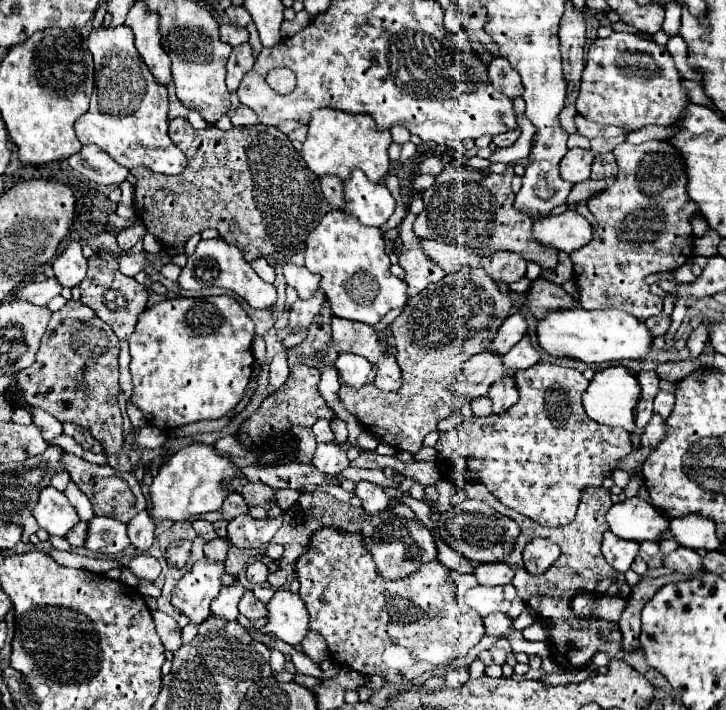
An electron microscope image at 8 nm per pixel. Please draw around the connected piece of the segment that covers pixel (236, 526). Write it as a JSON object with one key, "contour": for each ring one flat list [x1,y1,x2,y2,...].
{"contour":[[236,516,228,524,228,538,238,548,260,548,266,546,274,534,280,530,282,518,262,518,256,520,252,516]]}

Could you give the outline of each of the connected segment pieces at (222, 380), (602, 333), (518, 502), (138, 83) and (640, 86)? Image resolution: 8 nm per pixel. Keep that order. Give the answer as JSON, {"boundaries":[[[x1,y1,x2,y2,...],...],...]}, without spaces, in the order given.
{"boundaries":[[[230,296,176,298,154,304,138,316,136,330,128,338,132,356,130,374,134,384,130,404,134,404,144,414,148,424,160,430,176,430,198,420,216,420,226,416,246,394,254,364,250,350,252,338,254,322]],[[570,308,548,314,538,320,538,344,556,358,578,358,586,364,600,364,606,360,642,360,654,344,654,334,628,312,622,310,584,310]],[[538,362,536,366,516,374,516,386,520,386,520,400,504,414,490,414,484,418,472,416,460,422,456,428,442,432,436,450,438,466,444,478,452,478,456,484,480,482,502,504,532,518,542,526,564,526,574,520,580,492,586,486,602,486,602,480,612,474,618,460,632,450,628,430,616,430,612,426,600,426,584,414,580,394,588,388,588,380,582,372,552,362]],[[128,26,100,28,90,34,90,52,94,56,96,86,90,98,90,110,74,124,82,144,96,144,126,168,148,166,160,174,182,174,188,158,168,136,168,90,156,82,134,48,134,34]],[[596,38,592,42,576,100,578,114,598,124,630,126,634,130,648,124,670,126,684,116,690,98,684,80,664,46,658,46,652,40,646,42,634,38,630,50,616,48,616,60,618,62,608,64,608,38]]]}

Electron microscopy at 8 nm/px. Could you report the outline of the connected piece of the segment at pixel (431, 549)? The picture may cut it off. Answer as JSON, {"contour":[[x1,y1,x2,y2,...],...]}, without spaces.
{"contour":[[394,504,388,506,388,510,382,510,380,514,368,514,362,512,362,516,356,520,358,522,358,534,362,536,362,542,366,550,372,554,378,574,388,580,400,580,408,574,414,574,422,564,438,560,438,550,436,550,436,540,432,532,416,518,416,514,404,506,404,504]]}

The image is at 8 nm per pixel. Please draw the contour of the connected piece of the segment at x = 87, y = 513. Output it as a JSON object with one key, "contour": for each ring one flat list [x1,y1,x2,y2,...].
{"contour":[[74,482,68,484,68,488,66,488,64,494,66,494,66,498,70,500,70,504,76,508,80,520,92,520,92,518,94,518,94,510,92,510,90,500,86,498,86,494,84,494]]}

